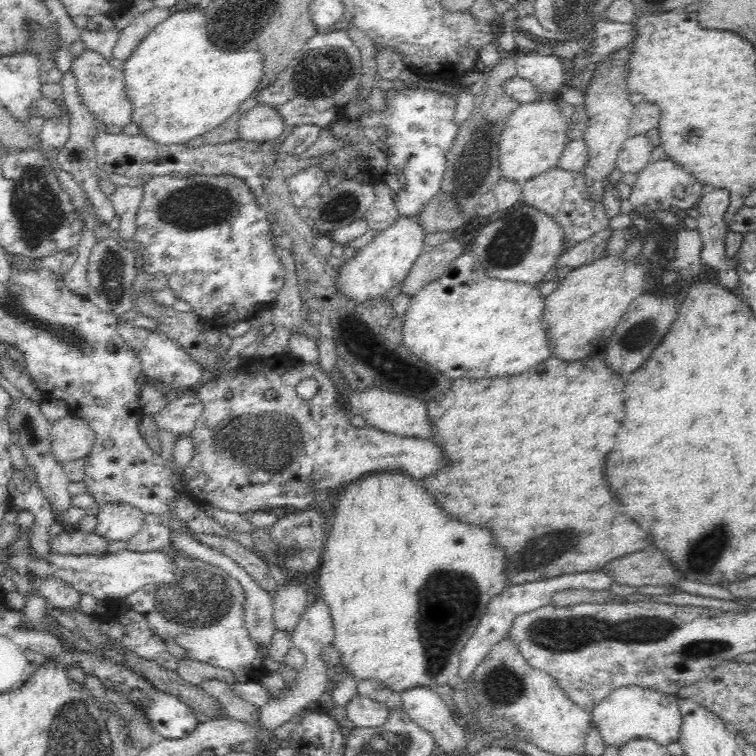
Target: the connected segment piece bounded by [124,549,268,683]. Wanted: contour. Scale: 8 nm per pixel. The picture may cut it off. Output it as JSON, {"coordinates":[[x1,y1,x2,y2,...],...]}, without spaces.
{"coordinates":[[180,549,167,553,176,566,179,580,172,584,146,585,136,593,129,594,124,599,126,606,135,612,141,613,148,621,150,629,165,642,174,641,187,650,187,657,200,662,210,663,224,670,230,670,238,682,258,681,268,673,262,663,262,655,258,651,258,643,252,641,244,626,245,595,241,584,231,578,226,571,218,569,209,563,191,558]]}

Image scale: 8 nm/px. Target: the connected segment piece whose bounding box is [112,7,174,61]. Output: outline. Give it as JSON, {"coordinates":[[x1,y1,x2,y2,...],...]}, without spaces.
{"coordinates":[[153,7,143,13,136,13,134,20,126,28,119,31,116,46,112,50,112,57,122,61,128,59,134,53,134,49,140,44,140,41,157,24,166,20,172,12,174,12,172,8]]}

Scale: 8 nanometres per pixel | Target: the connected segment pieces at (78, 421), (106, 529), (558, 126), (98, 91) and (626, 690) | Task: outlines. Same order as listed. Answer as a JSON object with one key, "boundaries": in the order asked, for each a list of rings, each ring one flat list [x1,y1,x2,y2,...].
{"boundaries":[[[71,413,54,421,50,426,50,451,56,460,70,462,84,459,94,446,94,429,86,419]],[[107,503,100,508,94,534,110,541,130,540,144,524,145,513,128,503]],[[541,98,513,110,498,141,500,176,523,185,530,178,558,165,562,152,569,143,569,125,558,107,558,102,558,99]],[[86,47,78,57,72,56,71,72,78,86,79,98,87,107,87,111,98,122,106,126,125,127,132,123,132,102,127,98,122,70,112,67,102,55]],[[628,685,613,690,604,697,590,712,590,722,596,725,598,733,606,746,616,746,618,749,626,742,635,738,652,739,658,745,666,746,670,742,679,740,681,732,682,717,677,703,677,697,673,694,664,694,640,685]]]}

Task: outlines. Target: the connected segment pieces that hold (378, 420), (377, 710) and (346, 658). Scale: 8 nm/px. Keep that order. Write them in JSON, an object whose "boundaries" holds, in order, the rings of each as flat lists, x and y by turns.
{"boundaries":[[[384,388,352,389,348,399,351,402,351,411,355,415,362,416,370,427,407,437,430,439,434,436,432,423,428,419,428,407,424,401,417,401,411,396,390,392]],[[355,695,345,706,348,718,356,727,377,727,389,718,389,708,376,699]],[[402,471,370,473,366,476,346,485,337,492,338,507,334,524,321,558,320,578,318,578,318,588,315,590,318,599,322,600,329,609,330,617,334,629,332,644,340,653,340,663,357,682,367,679,375,680,385,685,390,690,400,694,403,690,414,687,428,687,436,689,437,686,458,684,458,672,460,664,460,652,468,638,472,636,480,618,487,612,488,604,499,595,502,595,505,588,508,588,506,575,506,564,504,564,504,552,502,548,494,546,494,538,490,530,480,528,480,526,466,526,464,522,458,522,456,518,450,518,444,514,440,506,436,506,434,498,426,494,424,486]]]}

